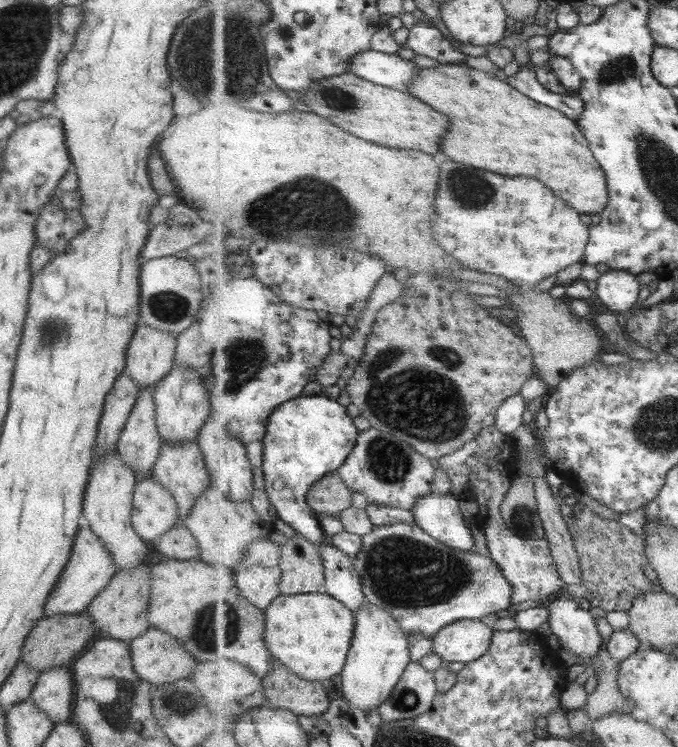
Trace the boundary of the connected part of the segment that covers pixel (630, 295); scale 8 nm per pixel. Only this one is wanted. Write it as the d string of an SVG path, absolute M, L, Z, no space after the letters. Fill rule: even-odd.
M610 269L597 279L598 301L603 302L611 311L625 313L631 310L637 300L643 285L637 280L637 275L627 271Z

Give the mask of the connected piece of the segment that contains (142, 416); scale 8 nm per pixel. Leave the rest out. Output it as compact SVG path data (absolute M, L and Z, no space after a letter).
M145 386L139 389L131 413L119 434L116 452L133 474L149 477L162 441L156 430L152 387Z

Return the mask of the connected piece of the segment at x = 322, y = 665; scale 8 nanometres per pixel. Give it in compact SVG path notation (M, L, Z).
M309 593L309 594L297 594L293 596L279 595L277 599L271 603L269 608L266 608L266 644L270 648L271 654L278 659L278 664L288 666L297 674L297 676L303 677L305 680L321 681L327 680L327 678L333 678L337 674L341 674L346 666L347 656L349 654L353 636L355 636L356 616L351 608L347 608L346 604L342 601L332 597L329 593Z

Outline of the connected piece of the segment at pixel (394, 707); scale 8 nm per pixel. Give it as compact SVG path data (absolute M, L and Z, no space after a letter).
M411 662L389 700L379 706L382 719L387 723L419 718L431 711L438 693L434 672L420 662Z

